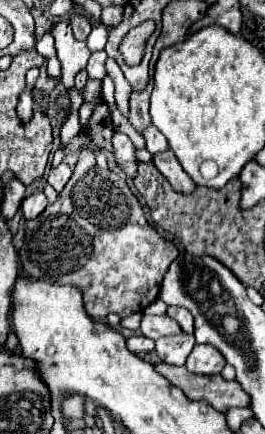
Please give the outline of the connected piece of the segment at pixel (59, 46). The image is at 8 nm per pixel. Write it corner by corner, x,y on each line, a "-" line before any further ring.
60,20
58,24
54,24
50,28
50,34
54,36
58,60
62,62
62,84
70,90
74,88
74,76
86,68
90,50
86,42
80,42
74,38
68,20

